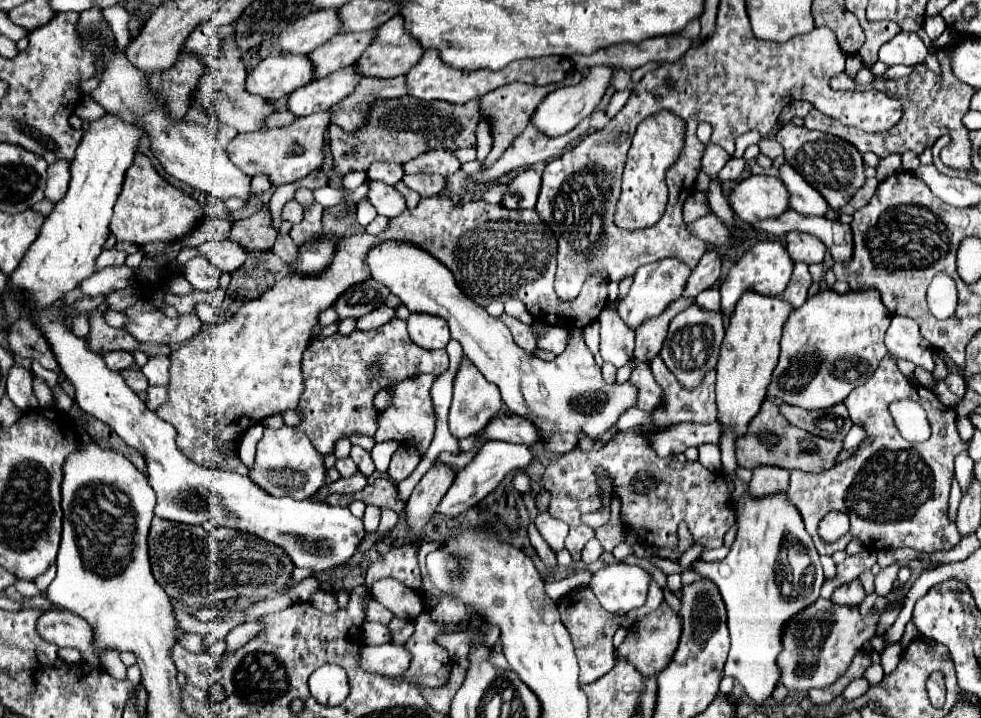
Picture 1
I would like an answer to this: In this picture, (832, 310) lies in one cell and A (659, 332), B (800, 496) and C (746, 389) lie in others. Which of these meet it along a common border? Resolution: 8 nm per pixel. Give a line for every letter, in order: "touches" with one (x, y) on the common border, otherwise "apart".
A: apart
B: touches (867, 379)
C: touches (778, 353)

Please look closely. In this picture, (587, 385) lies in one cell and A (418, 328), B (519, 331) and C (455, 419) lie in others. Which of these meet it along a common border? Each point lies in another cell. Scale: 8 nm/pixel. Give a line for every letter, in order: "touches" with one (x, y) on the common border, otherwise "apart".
A: touches (436, 316)
B: touches (513, 337)
C: touches (485, 377)

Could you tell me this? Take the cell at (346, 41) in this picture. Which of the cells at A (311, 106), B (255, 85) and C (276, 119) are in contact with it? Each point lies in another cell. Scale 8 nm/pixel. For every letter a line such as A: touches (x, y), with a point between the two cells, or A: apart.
A: touches (332, 72)
B: touches (311, 67)
C: apart

